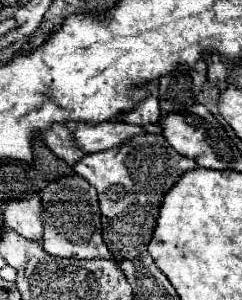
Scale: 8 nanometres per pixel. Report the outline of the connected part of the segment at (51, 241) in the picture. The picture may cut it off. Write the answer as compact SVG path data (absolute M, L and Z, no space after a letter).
M80 175L64 177L58 181L52 181L42 193L42 225L44 225L44 237L42 247L46 253L56 257L72 257L72 259L114 259L114 255L108 251L102 229L100 229L100 209L96 199L96 189L82 179Z

